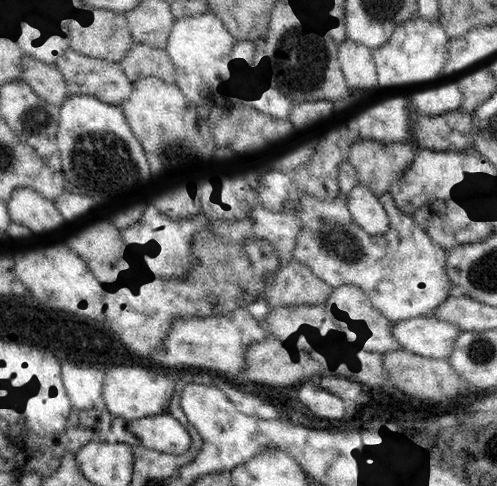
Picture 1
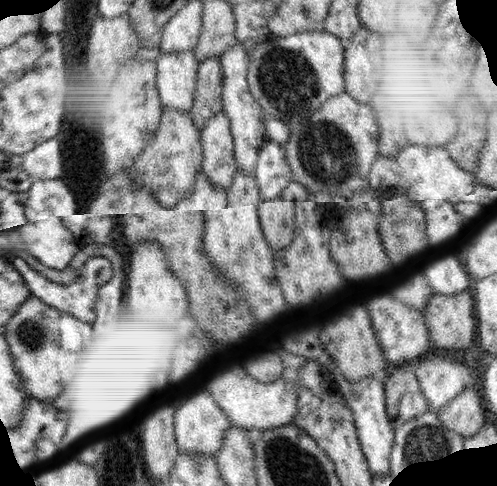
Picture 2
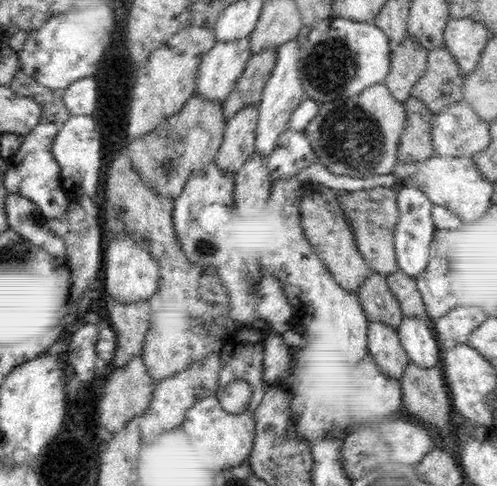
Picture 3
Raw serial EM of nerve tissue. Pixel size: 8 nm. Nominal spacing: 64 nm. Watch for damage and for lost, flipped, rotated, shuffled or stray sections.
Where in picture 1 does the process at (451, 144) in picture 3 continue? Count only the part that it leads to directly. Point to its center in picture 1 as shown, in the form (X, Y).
(150, 24)

